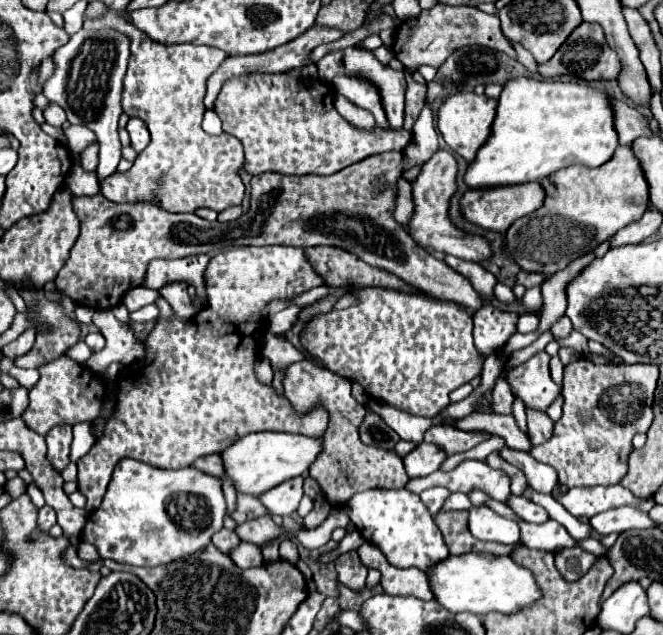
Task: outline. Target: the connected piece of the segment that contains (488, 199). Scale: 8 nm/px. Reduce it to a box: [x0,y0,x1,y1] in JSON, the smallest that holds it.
[459,182,543,234]

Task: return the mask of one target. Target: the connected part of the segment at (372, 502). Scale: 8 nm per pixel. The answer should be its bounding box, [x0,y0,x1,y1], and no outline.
[343,488,449,570]

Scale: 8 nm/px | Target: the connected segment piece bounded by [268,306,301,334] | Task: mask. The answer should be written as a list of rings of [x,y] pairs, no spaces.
[[[293,306],[293,308],[287,308],[287,310],[281,310],[281,312],[273,314],[268,320],[268,330],[275,334],[286,333],[291,328],[291,324],[293,324],[293,320],[295,320],[295,316],[297,316],[299,310],[301,308]]]

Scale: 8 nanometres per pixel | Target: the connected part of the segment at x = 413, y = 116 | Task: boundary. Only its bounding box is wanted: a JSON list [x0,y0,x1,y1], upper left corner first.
[403,74,425,130]

